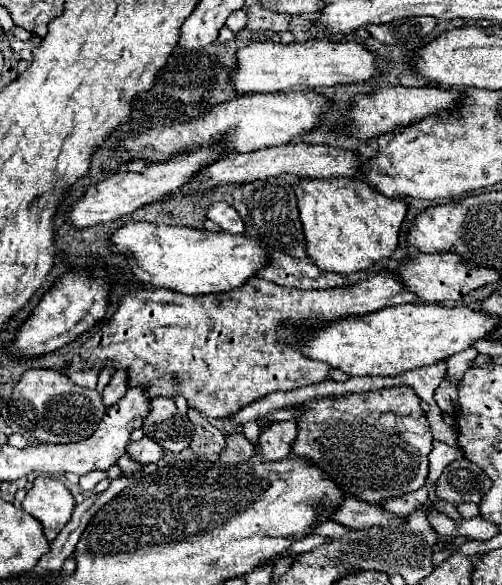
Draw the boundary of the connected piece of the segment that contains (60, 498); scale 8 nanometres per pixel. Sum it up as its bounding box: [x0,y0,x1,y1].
[22,476,76,540]

